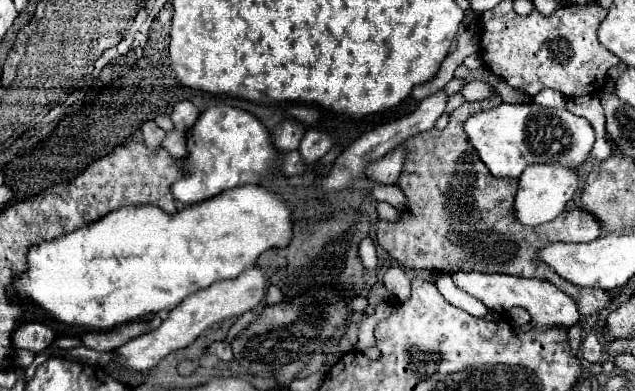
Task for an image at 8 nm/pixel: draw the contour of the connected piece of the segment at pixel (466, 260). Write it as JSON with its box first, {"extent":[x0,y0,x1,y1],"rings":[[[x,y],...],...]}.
{"extent":[377,95,611,315],"rings":[[[493,95],[489,101],[463,103],[451,113],[451,121],[443,131],[429,129],[401,143],[401,147],[407,151],[407,157],[397,187],[407,197],[407,209],[397,221],[377,221],[377,243],[389,253],[391,259],[409,269],[427,269],[439,275],[479,271],[543,279],[575,299],[581,315],[591,315],[609,307],[611,299],[603,289],[577,289],[575,285],[561,281],[551,269],[545,269],[545,265],[537,265],[537,261],[533,261],[533,253],[537,253],[541,245],[553,241],[597,239],[603,235],[601,223],[591,213],[575,209],[569,213],[565,211],[539,227],[521,225],[511,213],[518,179],[493,177],[489,169],[485,169],[483,161],[479,161],[477,151],[471,147],[463,129],[465,121],[477,111],[493,109],[499,103],[499,95]]]}

